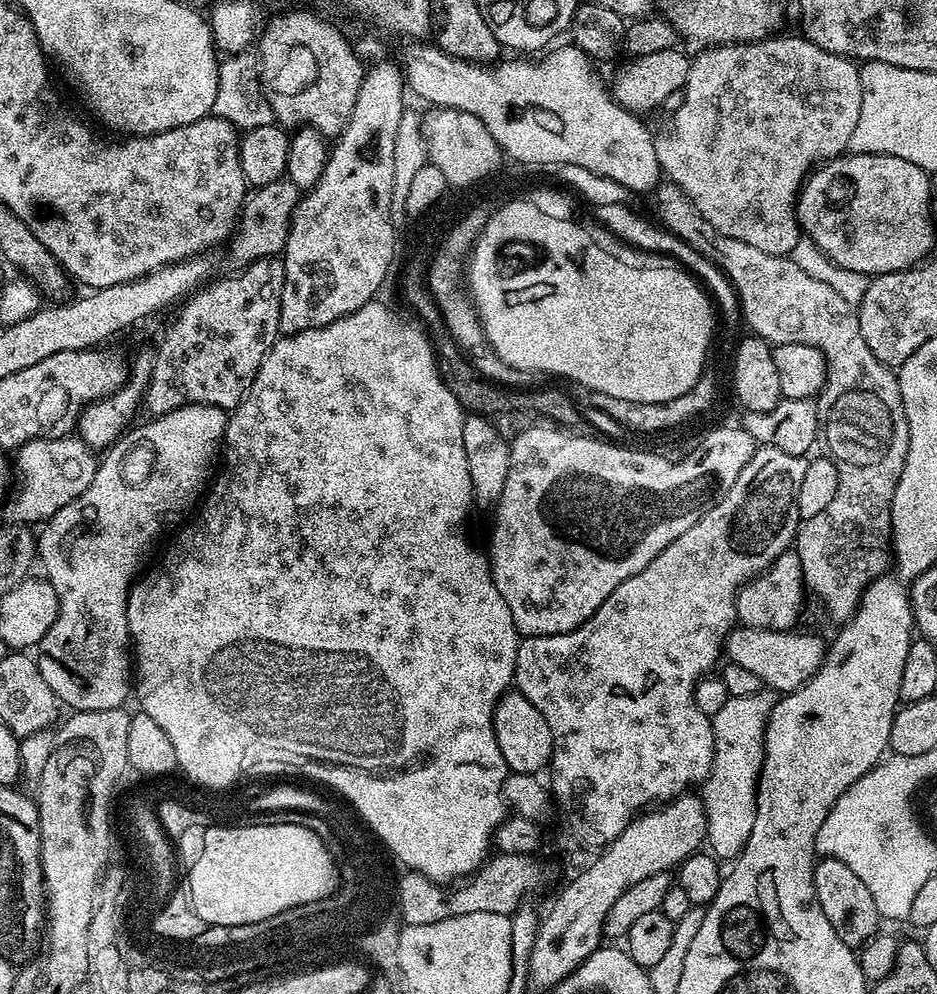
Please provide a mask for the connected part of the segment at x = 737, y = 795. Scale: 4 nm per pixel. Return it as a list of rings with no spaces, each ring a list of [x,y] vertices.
[[[771,690],[729,696],[722,710],[711,717],[714,758],[712,773],[702,785],[702,799],[708,819],[706,844],[717,857],[735,857],[738,842],[747,838],[754,826],[756,788],[764,765],[764,731],[777,699],[777,693]]]

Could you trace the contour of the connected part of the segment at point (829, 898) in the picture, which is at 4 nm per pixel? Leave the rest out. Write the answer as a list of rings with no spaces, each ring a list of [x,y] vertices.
[[[833,856],[817,859],[814,870],[814,890],[818,894],[818,902],[822,906],[822,914],[826,914],[830,926],[834,926],[834,934],[846,942],[854,950],[860,950],[871,938],[881,931],[882,917],[878,906],[874,906],[874,898],[870,889],[846,862]]]

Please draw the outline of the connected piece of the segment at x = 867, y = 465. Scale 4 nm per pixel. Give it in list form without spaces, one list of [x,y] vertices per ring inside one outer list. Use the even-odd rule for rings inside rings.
[[[720,232],[708,234],[702,248],[710,257],[713,264],[731,280],[732,287],[735,288],[736,296],[739,300],[740,314],[743,323],[745,325],[748,323],[749,326],[752,327],[749,329],[751,329],[755,335],[761,338],[773,338],[772,336],[777,336],[775,338],[777,341],[786,344],[806,344],[808,346],[814,346],[827,358],[828,378],[824,385],[823,393],[815,397],[815,401],[817,406],[817,422],[822,426],[822,440],[828,443],[828,449],[826,449],[827,455],[836,463],[836,469],[838,470],[838,484],[837,489],[834,490],[834,498],[830,498],[830,502],[826,502],[826,506],[818,514],[814,514],[814,518],[803,521],[803,523],[799,525],[798,531],[794,537],[794,550],[800,559],[807,591],[811,593],[811,595],[813,592],[814,595],[820,596],[820,600],[824,603],[824,608],[828,611],[830,619],[840,620],[839,622],[847,622],[856,615],[856,608],[860,605],[860,600],[864,596],[864,590],[871,586],[874,581],[885,575],[890,568],[889,563],[887,566],[883,561],[886,544],[885,541],[884,544],[880,541],[880,536],[876,533],[876,527],[880,524],[880,516],[882,520],[886,509],[891,507],[894,486],[898,482],[898,478],[902,472],[902,466],[906,462],[906,450],[908,449],[908,423],[904,417],[904,407],[900,401],[900,385],[898,383],[897,373],[893,371],[891,367],[888,367],[887,364],[882,364],[878,358],[872,356],[872,353],[869,352],[867,344],[863,340],[862,330],[859,329],[857,309],[853,307],[853,305],[848,305],[847,298],[844,297],[842,293],[835,292],[826,281],[819,280],[816,276],[811,276],[804,268],[799,268],[799,266],[792,261],[792,258],[788,256],[771,256],[762,250],[756,249],[754,246],[750,246],[746,242],[738,242],[734,238],[724,236]]]

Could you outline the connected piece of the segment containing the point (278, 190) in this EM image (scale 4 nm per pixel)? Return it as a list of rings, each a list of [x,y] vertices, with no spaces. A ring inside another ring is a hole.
[[[287,178],[257,188],[245,199],[238,227],[230,240],[232,249],[228,252],[228,260],[233,264],[233,269],[249,268],[254,262],[276,258],[283,253],[290,234],[292,215],[296,213],[301,199],[302,191]]]

